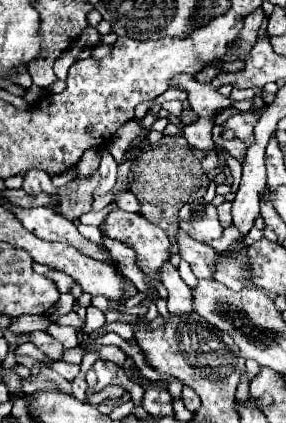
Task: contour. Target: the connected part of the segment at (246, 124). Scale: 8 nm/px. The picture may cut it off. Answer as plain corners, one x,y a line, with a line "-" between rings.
237,112
221,126
221,132
231,130
235,134
235,138
245,142
245,146
251,146
253,144
253,126
257,124
257,118
259,118
259,112

